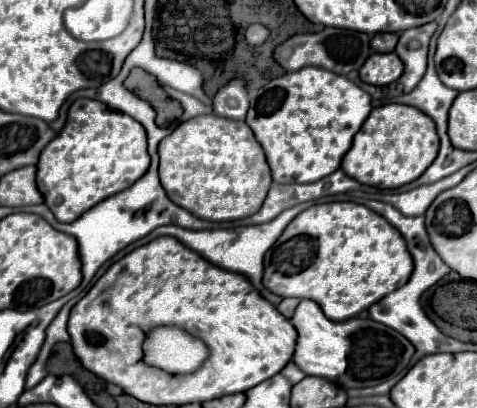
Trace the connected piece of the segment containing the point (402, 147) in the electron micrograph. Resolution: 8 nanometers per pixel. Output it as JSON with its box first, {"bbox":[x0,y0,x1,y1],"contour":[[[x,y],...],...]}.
{"bbox":[341,105,439,189],"contour":[[[381,105],[375,107],[363,127],[357,131],[351,149],[343,157],[341,169],[363,185],[397,189],[415,181],[437,157],[439,137],[429,115],[411,105]]]}

